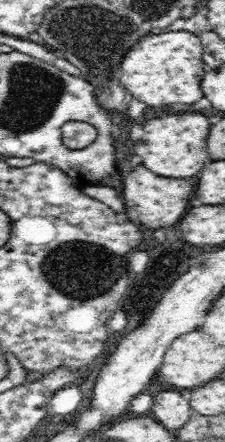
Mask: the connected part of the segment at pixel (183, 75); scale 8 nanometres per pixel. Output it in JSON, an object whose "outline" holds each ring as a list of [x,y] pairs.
{"outline":[[[169,31],[155,35],[147,35],[143,41],[135,43],[133,49],[122,57],[120,82],[127,91],[145,101],[147,105],[169,105],[169,103],[195,103],[203,97],[201,93],[201,77],[203,77],[203,61],[201,61],[201,41],[197,35],[189,31]]]}

